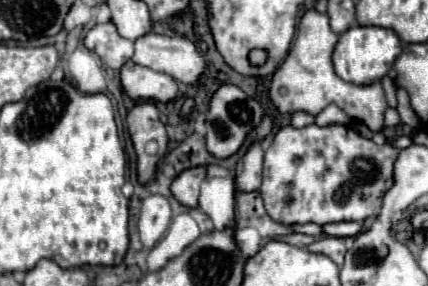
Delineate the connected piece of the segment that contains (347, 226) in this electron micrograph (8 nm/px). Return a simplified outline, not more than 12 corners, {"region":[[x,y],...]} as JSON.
{"region":[[360,221],[328,223],[326,235],[356,237],[364,229]]}

